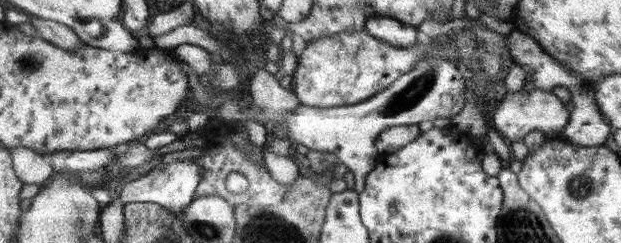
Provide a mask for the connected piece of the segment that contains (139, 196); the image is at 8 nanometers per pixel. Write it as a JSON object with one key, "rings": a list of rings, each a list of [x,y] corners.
{"rings":[[[178,160],[172,164],[162,165],[162,168],[153,168],[145,176],[133,180],[131,183],[125,184],[121,190],[119,201],[127,202],[153,202],[168,209],[177,217],[184,209],[196,198],[196,187],[201,181],[202,169],[198,163],[192,160]]]}

